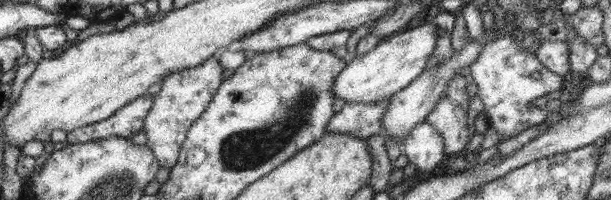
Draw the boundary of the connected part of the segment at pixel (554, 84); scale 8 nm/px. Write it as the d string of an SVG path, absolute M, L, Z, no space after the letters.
M510 32L499 33L490 41L482 44L479 56L471 63L470 76L478 87L478 96L483 102L484 111L489 117L489 127L495 128L500 136L511 138L523 130L547 121L547 109L532 107L533 100L563 89L564 77L551 72L539 59L536 53L527 51L517 44L516 37Z

